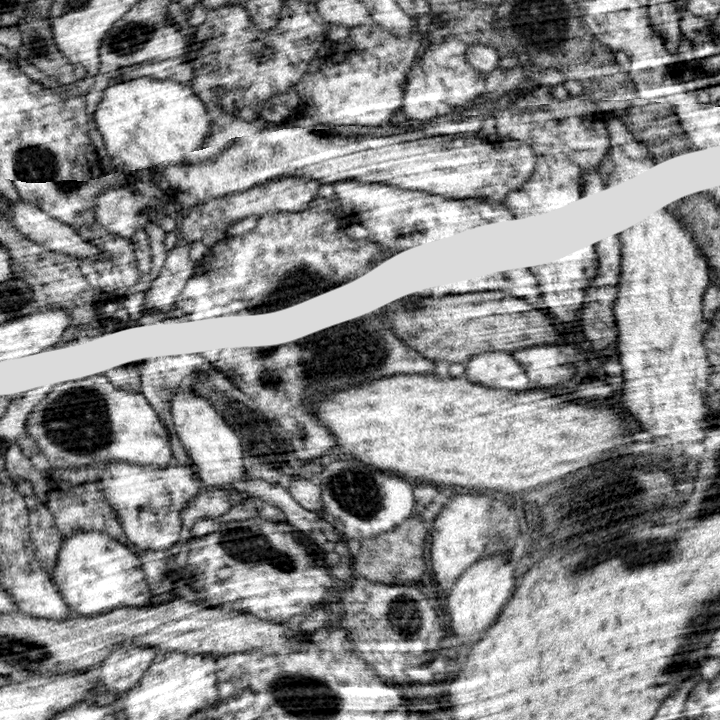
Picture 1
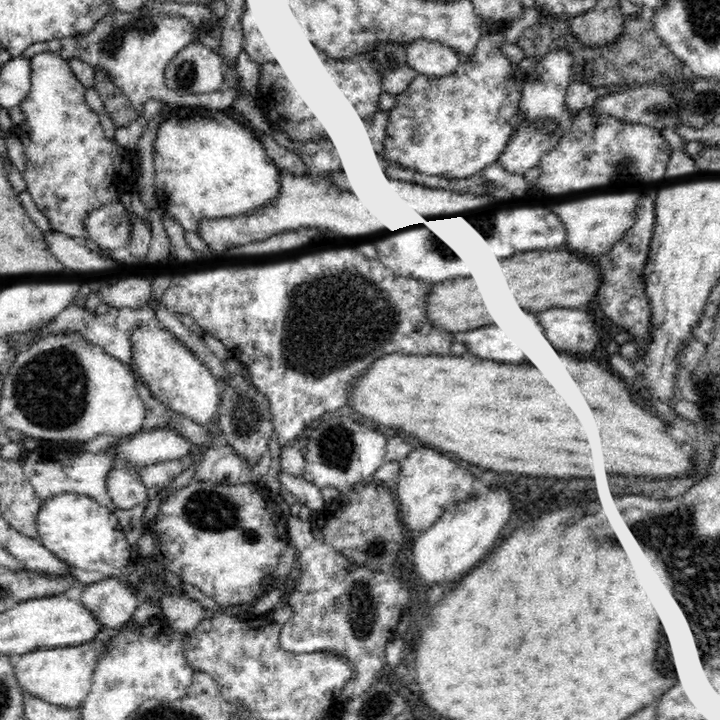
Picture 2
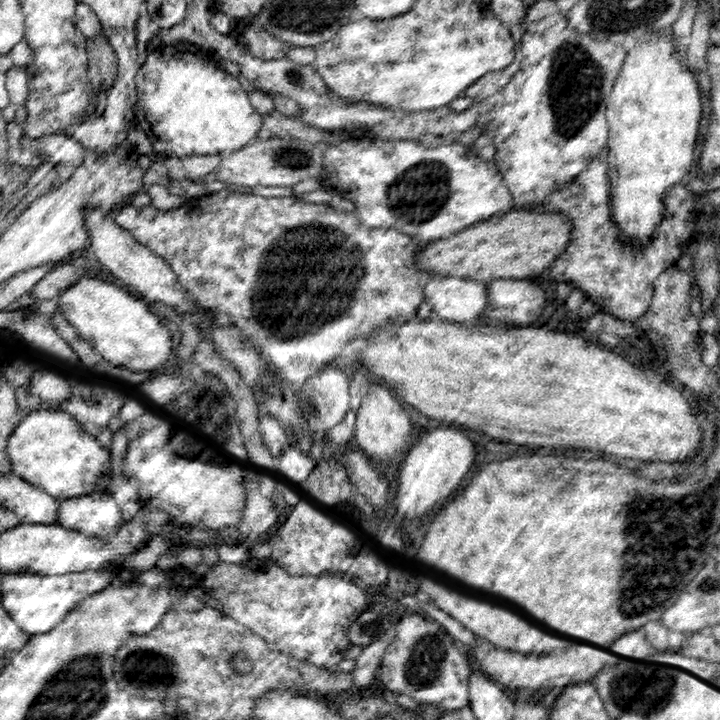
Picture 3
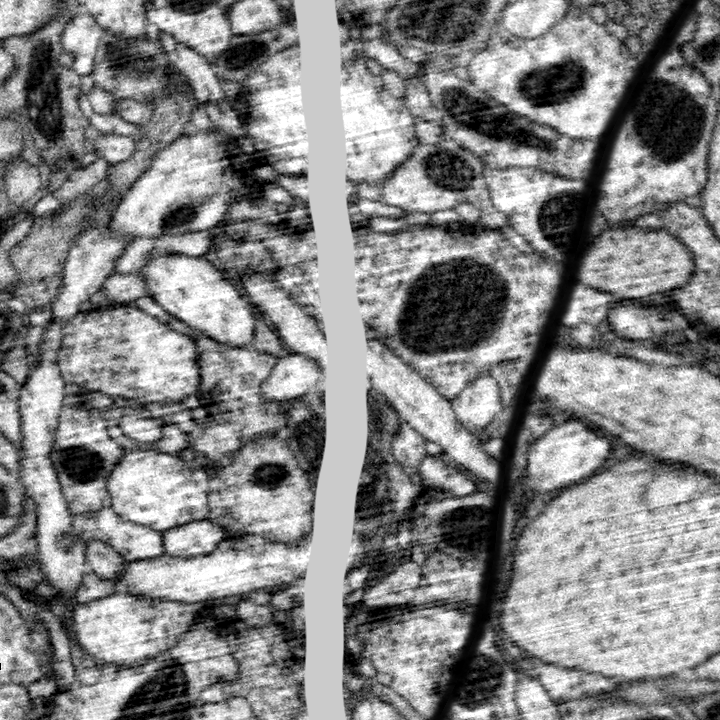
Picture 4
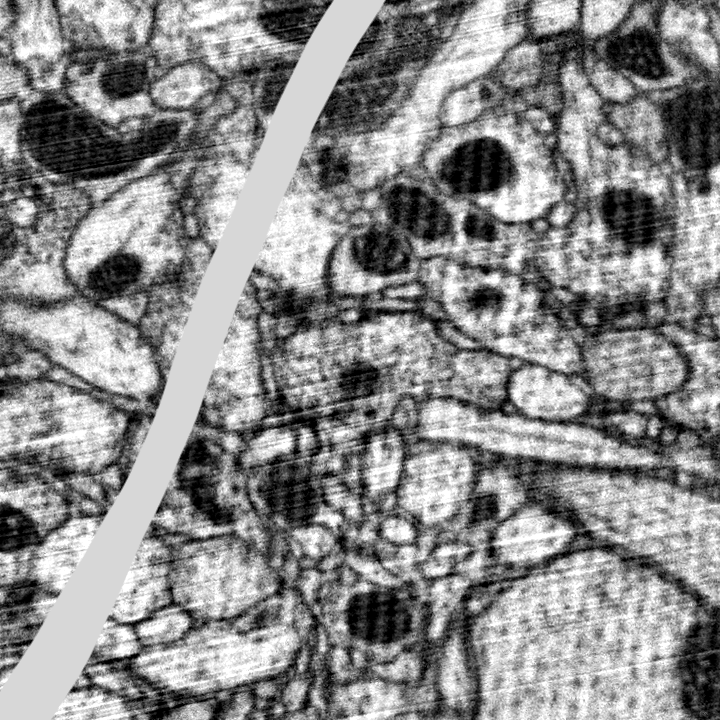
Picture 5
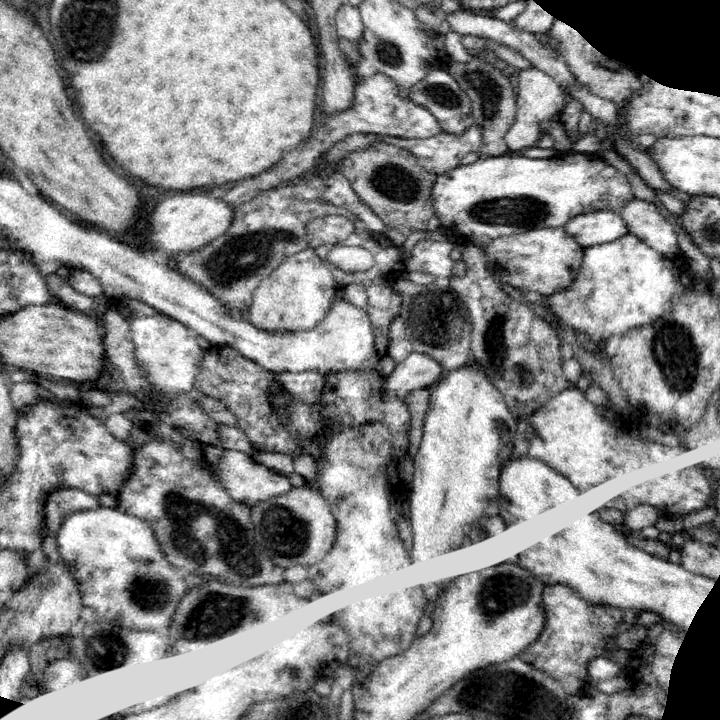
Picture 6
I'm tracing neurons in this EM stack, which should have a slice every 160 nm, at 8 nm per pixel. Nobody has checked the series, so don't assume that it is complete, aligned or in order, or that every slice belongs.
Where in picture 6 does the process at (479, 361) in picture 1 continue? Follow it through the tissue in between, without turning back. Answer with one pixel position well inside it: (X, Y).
(166, 350)

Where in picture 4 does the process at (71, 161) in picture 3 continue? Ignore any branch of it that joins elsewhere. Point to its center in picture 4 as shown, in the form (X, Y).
(115, 149)

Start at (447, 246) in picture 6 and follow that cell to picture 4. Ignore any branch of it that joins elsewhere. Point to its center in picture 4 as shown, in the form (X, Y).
(411, 450)

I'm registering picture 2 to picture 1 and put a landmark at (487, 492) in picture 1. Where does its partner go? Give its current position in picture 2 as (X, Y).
(457, 467)

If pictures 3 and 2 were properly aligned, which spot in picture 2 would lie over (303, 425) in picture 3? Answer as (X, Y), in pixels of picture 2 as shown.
(331, 455)

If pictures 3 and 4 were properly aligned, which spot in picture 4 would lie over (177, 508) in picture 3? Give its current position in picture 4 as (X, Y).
(255, 541)

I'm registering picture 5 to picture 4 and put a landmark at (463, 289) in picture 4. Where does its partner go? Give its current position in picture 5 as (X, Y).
(369, 373)

